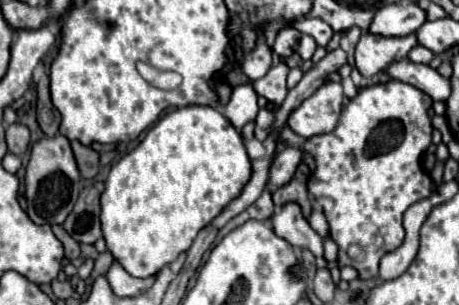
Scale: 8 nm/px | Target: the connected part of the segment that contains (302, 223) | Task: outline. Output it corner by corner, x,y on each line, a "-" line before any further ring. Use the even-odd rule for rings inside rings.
285,203
279,213
271,215
269,221
273,231
285,241
289,241
293,247
309,249
317,257
317,267
327,265
323,259
323,239
309,227
297,203

